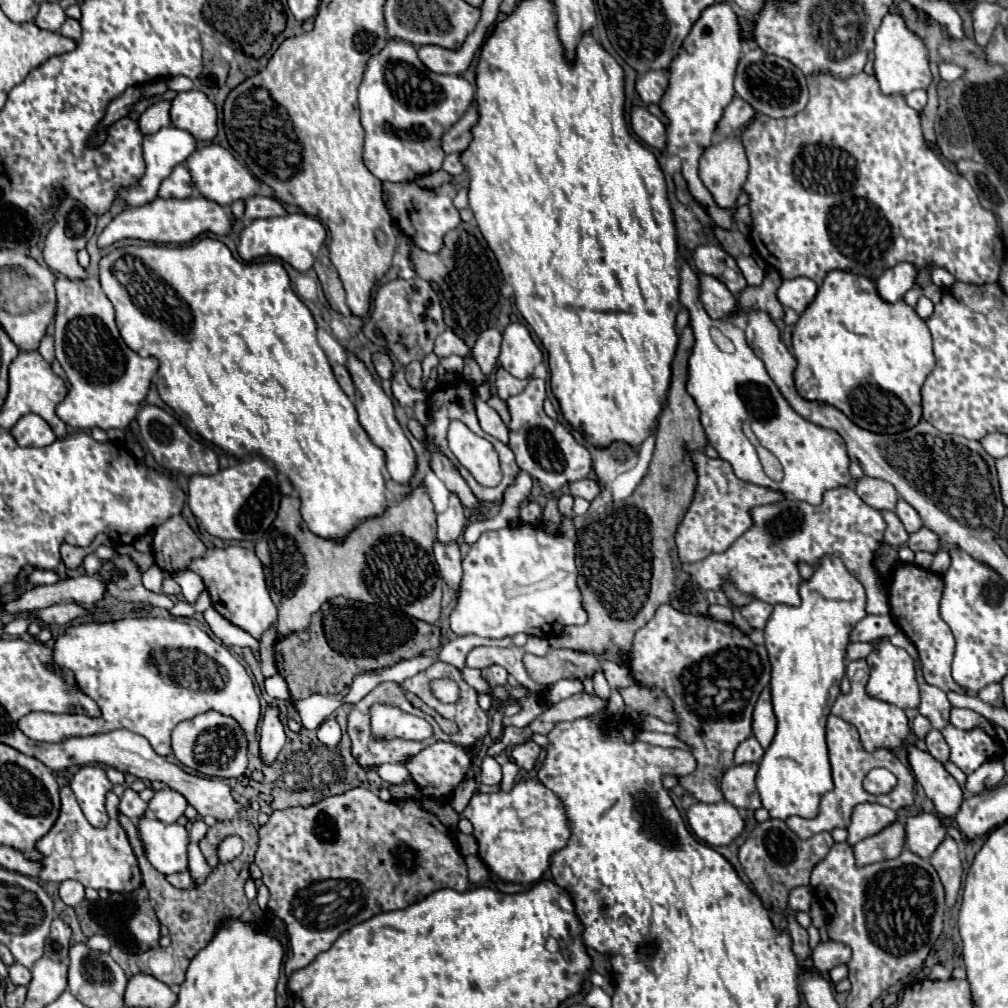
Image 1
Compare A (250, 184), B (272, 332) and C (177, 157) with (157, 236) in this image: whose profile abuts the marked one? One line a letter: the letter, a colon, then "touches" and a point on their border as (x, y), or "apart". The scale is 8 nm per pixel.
A: touches (212, 200)
B: touches (174, 243)
C: touches (145, 203)

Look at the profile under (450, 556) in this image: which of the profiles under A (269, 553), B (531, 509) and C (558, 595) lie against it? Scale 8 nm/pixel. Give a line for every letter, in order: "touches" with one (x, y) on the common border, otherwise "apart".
A: touches (436, 563)
B: apart
C: touches (462, 573)

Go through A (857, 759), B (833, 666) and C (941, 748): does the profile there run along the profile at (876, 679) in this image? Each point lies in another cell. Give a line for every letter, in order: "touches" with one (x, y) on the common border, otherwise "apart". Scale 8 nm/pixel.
A: apart
B: apart
C: apart

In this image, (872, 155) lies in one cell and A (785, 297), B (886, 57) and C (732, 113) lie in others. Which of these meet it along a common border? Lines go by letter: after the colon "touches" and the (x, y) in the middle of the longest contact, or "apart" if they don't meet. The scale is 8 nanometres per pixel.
A: touches (803, 276)
B: touches (884, 92)
C: touches (749, 122)

